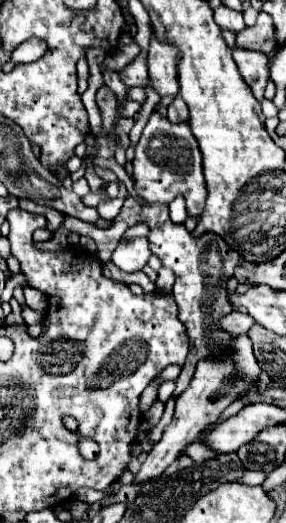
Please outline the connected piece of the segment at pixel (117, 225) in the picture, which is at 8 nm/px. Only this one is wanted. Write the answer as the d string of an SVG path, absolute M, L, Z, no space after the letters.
M127 196L119 216L113 220L111 228L95 228L91 223L77 220L67 216L60 228L55 232L53 240L37 244L43 250L59 250L63 246L67 246L67 234L69 232L79 232L85 236L91 236L97 242L97 256L101 258L103 264L109 264L111 254L115 250L115 246L121 240L121 234L125 232L125 226L133 226L145 222L151 228L149 234L149 242L151 242L151 252L157 254L163 260L163 266L171 268L175 272L175 286L173 286L173 296L175 302L179 306L179 314L177 318L183 322L187 336L189 336L189 354L187 354L187 362L177 378L177 386L173 390L173 398L177 398L183 390L185 390L185 382L191 380L195 370L195 364L199 360L207 360L207 358L219 358L219 356L227 356L231 352L233 346L233 334L227 334L225 330L219 330L219 318L223 318L223 314L229 314L233 308L227 300L227 280L233 276L235 266L239 264L241 256L239 252L231 250L223 238L219 238L217 234L203 234L199 238L195 238L191 232L185 230L185 226L173 224L169 218L169 208L165 204L147 204L147 206L139 206L137 202L133 202L131 196Z

